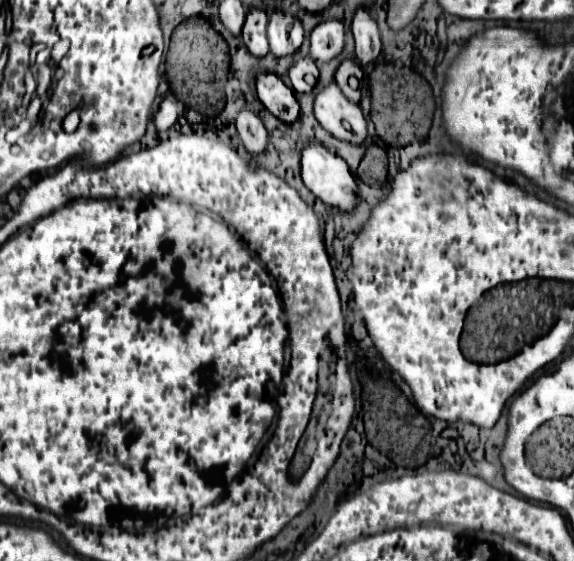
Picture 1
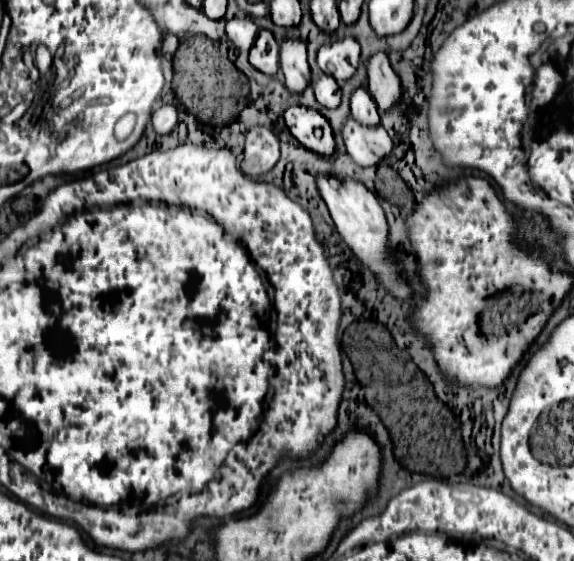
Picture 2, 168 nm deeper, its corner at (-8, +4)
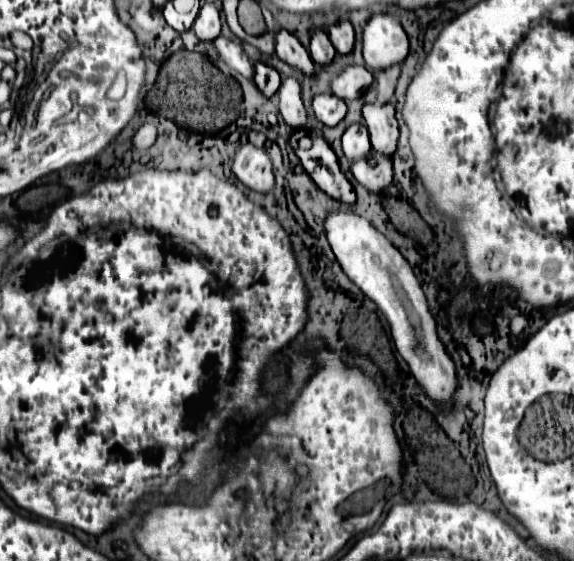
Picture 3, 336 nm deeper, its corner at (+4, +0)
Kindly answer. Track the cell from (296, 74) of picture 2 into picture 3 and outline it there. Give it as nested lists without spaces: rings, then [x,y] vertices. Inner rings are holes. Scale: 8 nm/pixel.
[[[284,78],[278,90],[280,114],[292,128],[308,128],[306,124],[306,110],[300,98],[300,82],[296,78]]]

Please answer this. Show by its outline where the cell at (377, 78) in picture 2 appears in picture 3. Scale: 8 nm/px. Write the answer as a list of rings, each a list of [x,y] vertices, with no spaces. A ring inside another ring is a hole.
[[[386,102],[384,106],[366,104],[362,108],[362,116],[370,132],[372,148],[388,152],[388,156],[392,156],[398,142],[398,122],[394,116],[394,104],[392,102]]]

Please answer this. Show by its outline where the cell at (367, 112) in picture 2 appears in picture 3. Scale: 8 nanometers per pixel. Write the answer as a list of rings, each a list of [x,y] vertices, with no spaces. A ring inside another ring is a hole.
[[[352,124],[346,128],[342,136],[342,148],[346,158],[356,158],[356,156],[366,156],[370,152],[370,134],[364,124]]]

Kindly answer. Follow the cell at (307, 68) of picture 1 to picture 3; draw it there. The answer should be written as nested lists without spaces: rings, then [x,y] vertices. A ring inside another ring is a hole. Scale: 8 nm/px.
[[[318,94],[312,100],[312,110],[316,118],[326,126],[336,126],[346,116],[346,104],[344,100],[332,96],[332,94]]]

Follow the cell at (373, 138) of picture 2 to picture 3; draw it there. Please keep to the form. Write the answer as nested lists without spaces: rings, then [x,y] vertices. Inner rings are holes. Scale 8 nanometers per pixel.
[[[370,150],[364,158],[350,160],[350,172],[362,186],[376,194],[392,184],[392,160],[376,150]]]

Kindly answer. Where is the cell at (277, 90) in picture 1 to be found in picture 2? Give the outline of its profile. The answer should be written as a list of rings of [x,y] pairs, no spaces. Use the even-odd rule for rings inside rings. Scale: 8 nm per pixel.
[[[290,106],[290,108],[286,108],[284,118],[286,118],[286,124],[288,124],[292,136],[304,148],[308,148],[324,158],[334,156],[334,150],[336,150],[334,132],[332,132],[332,126],[328,124],[328,120],[320,112],[316,112],[312,108],[304,108],[304,106]]]

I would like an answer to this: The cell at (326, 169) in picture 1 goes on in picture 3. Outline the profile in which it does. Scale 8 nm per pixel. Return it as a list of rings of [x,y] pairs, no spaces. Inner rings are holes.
[[[332,210],[324,222],[324,230],[332,252],[346,272],[346,276],[378,306],[378,310],[386,316],[394,344],[400,356],[408,362],[412,374],[424,388],[424,392],[438,402],[438,406],[446,406],[452,400],[456,390],[456,368],[452,358],[446,354],[442,342],[436,334],[436,322],[426,306],[426,296],[420,288],[420,282],[412,270],[412,266],[404,260],[404,256],[388,242],[384,234],[380,234],[364,216],[354,214],[352,210]]]

